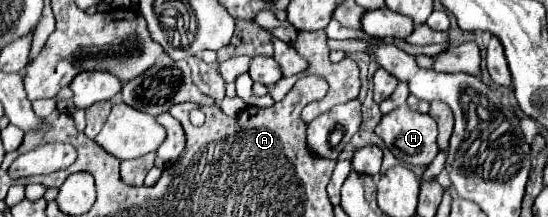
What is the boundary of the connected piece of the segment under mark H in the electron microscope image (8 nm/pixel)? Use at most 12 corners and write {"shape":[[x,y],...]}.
{"shape":[[408,85],[380,103],[376,127],[406,165],[430,165],[436,121],[406,105]]}

